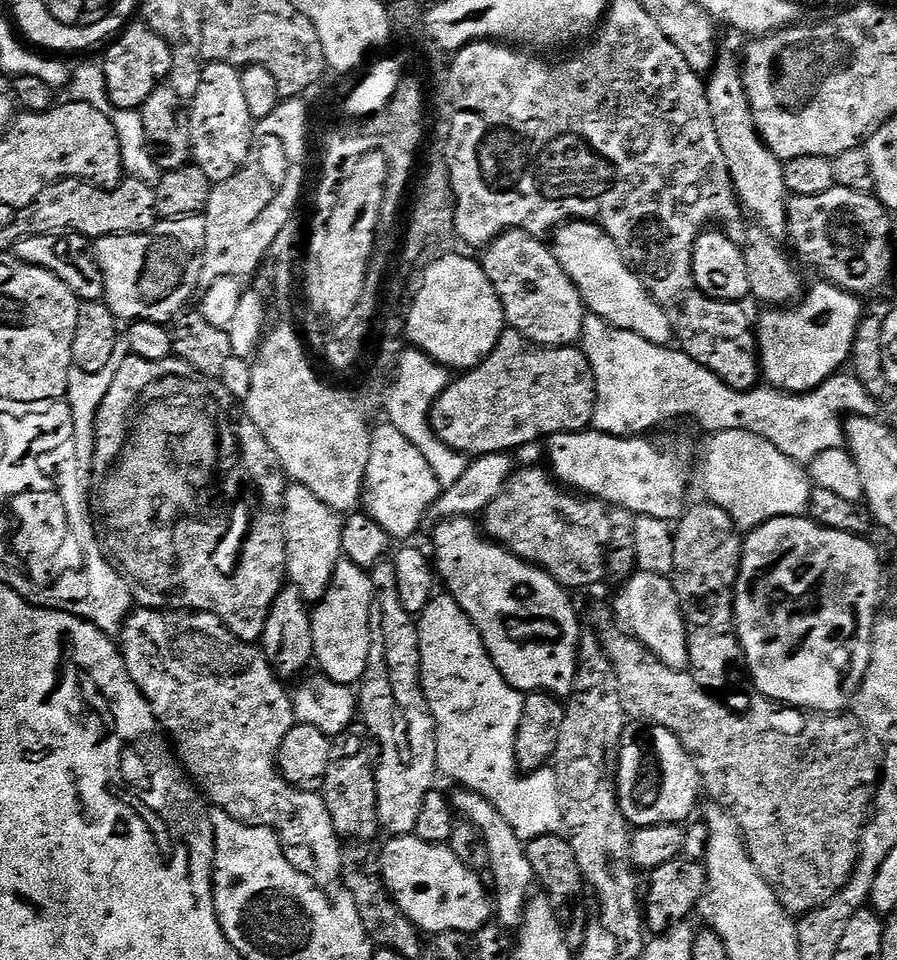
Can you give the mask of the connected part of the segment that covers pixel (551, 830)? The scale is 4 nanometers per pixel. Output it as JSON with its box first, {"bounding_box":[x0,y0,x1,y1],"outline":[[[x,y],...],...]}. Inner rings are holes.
{"bounding_box":[418,594,566,842],"outline":[[[447,594],[433,595],[431,602],[424,607],[424,611],[419,613],[418,627],[420,629],[420,683],[424,686],[424,697],[428,699],[428,710],[436,723],[436,765],[441,773],[444,772],[452,780],[457,780],[461,789],[477,792],[482,798],[488,800],[498,810],[498,814],[502,814],[502,818],[506,818],[506,822],[515,830],[516,835],[521,840],[527,842],[538,838],[539,836],[557,835],[565,827],[566,812],[560,809],[559,795],[554,796],[524,796],[528,792],[528,784],[522,778],[522,773],[516,762],[516,735],[518,734],[518,726],[522,722],[522,714],[524,713],[525,697],[517,688],[512,688],[506,682],[506,678],[496,668],[496,663],[492,661],[492,656],[488,652],[488,647],[484,645],[484,640],[480,637],[480,631],[476,629],[475,622],[461,610],[459,602]]]}

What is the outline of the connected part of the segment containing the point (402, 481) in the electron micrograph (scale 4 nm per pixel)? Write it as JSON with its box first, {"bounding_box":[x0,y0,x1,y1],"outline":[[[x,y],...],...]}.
{"bounding_box":[364,422,441,539],"outline":[[[382,422],[371,433],[370,461],[367,462],[364,491],[366,504],[368,500],[368,514],[393,539],[408,538],[415,534],[424,516],[427,517],[433,502],[440,496],[441,486],[424,456],[393,425]]]}

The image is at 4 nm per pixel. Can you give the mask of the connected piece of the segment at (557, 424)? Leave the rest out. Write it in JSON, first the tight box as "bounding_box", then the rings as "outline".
{"bounding_box":[431,330,595,458],"outline":[[[505,330],[498,338],[498,342],[494,346],[494,350],[489,354],[477,368],[467,369],[463,374],[451,381],[448,387],[438,397],[432,406],[431,426],[436,432],[436,436],[445,443],[446,446],[454,449],[456,452],[461,452],[468,458],[479,458],[481,456],[489,456],[495,452],[505,454],[511,453],[520,446],[525,446],[526,443],[534,443],[536,441],[547,441],[553,436],[562,434],[563,432],[582,432],[591,425],[595,412],[595,378],[591,370],[591,364],[588,357],[584,355],[579,347],[544,347],[540,344],[532,343],[522,333],[515,330]]]}

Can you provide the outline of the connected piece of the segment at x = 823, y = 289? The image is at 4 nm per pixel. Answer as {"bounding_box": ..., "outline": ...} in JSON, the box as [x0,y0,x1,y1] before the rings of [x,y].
{"bounding_box":[754,283,866,393],"outline":[[[819,283],[809,292],[807,289],[802,299],[791,306],[764,310],[760,325],[755,325],[754,336],[758,341],[758,363],[763,379],[781,393],[812,392],[818,385],[828,384],[831,376],[844,363],[849,363],[856,332],[866,312],[860,305],[861,297],[834,284]]]}

